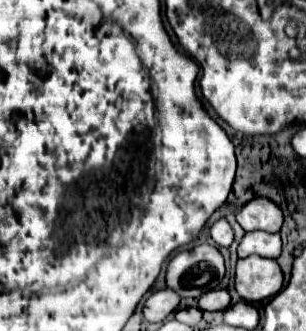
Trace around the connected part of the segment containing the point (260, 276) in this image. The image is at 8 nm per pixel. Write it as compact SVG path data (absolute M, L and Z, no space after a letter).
M248 256L236 264L236 292L246 302L260 302L276 296L282 288L282 270L276 260Z

